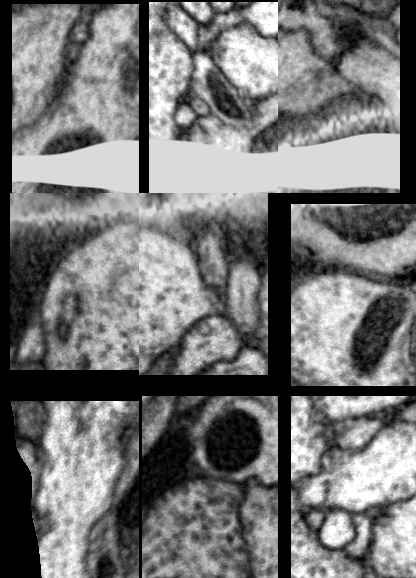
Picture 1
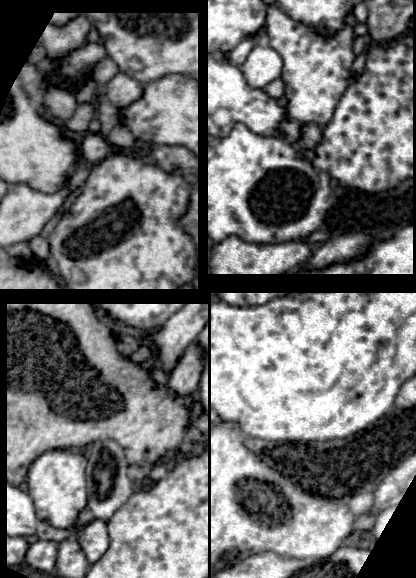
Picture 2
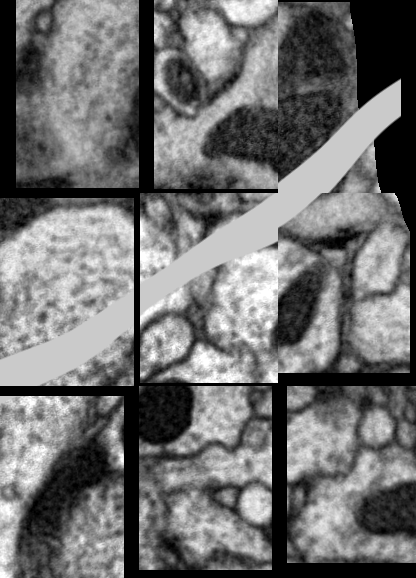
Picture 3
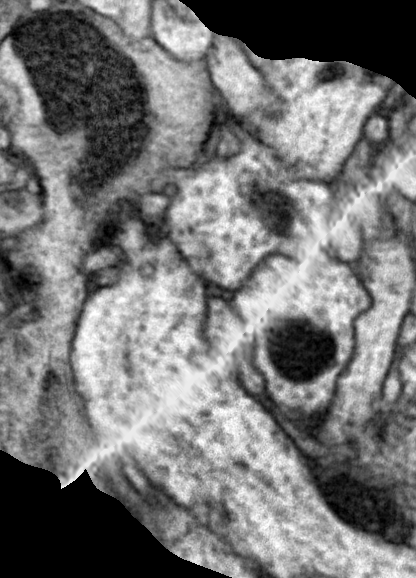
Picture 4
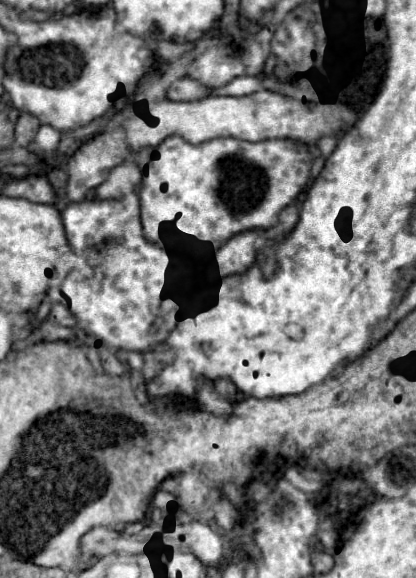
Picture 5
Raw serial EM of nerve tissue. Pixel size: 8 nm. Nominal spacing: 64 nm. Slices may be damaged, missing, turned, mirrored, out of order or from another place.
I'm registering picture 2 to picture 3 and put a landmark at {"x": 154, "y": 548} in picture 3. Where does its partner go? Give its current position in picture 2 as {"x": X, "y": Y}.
{"x": 368, "y": 84}

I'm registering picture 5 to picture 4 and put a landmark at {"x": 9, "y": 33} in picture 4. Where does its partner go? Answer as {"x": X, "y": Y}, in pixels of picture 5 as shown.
{"x": 32, "y": 562}

